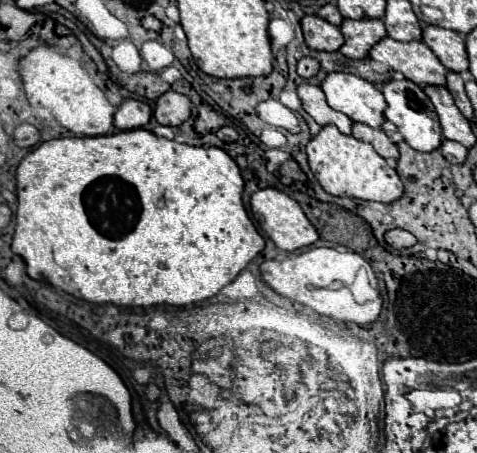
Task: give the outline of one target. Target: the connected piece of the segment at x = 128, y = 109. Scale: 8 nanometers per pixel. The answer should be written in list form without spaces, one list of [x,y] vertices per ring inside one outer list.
[[[125,99],[119,107],[117,113],[113,117],[113,125],[117,129],[139,129],[143,125],[147,125],[151,119],[151,107],[145,101],[139,99]]]

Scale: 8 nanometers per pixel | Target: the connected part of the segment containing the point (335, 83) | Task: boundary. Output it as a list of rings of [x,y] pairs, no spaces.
[[[333,73],[327,75],[321,85],[329,107],[345,113],[351,121],[365,123],[369,127],[381,129],[385,121],[385,97],[369,81],[357,75]]]

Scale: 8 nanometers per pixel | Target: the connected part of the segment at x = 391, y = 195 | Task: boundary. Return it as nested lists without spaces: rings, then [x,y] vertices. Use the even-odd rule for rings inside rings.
[[[325,125],[321,133],[309,141],[307,159],[317,181],[331,195],[381,203],[393,203],[403,195],[403,183],[397,171],[385,163],[373,145],[355,139],[353,135],[343,135],[335,125]]]

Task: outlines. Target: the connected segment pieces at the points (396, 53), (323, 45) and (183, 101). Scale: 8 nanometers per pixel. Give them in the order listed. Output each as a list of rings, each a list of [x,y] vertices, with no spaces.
[[[385,37],[369,51],[369,57],[387,63],[393,71],[401,71],[417,85],[445,85],[447,69],[423,41],[403,43]]]
[[[307,15],[301,19],[301,27],[305,31],[305,43],[309,49],[315,51],[339,51],[339,47],[345,43],[339,27],[327,23],[321,17]]]
[[[167,91],[157,99],[155,105],[155,119],[161,125],[169,127],[179,127],[183,121],[187,121],[191,115],[191,101],[177,93],[177,91]]]

